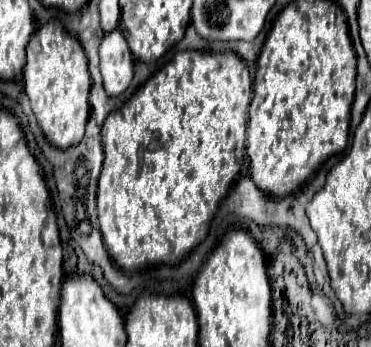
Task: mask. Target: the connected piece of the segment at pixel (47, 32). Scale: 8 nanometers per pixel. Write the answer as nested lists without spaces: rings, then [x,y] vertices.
[[[50,20],[32,34],[26,46],[26,54],[28,58],[24,66],[24,90],[30,98],[32,112],[48,142],[64,150],[84,136],[84,126],[90,114],[90,74],[86,54],[80,42],[58,20]]]

